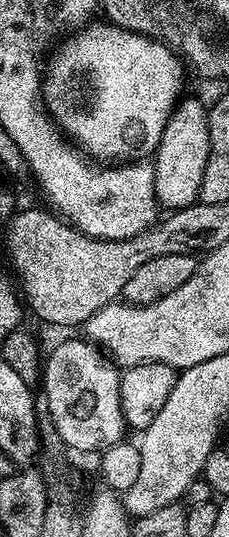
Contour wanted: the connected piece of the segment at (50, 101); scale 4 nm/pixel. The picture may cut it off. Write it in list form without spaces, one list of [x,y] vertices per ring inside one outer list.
[[[114,23],[104,24],[88,24],[66,38],[68,41],[56,51],[51,66],[46,66],[41,96],[55,124],[88,158],[99,163],[130,163],[154,154],[161,143],[165,123],[181,100],[185,65],[163,42]]]

